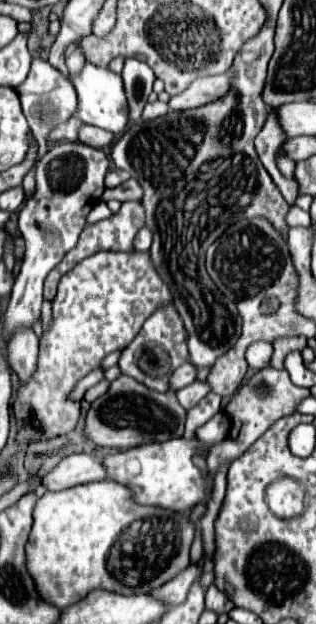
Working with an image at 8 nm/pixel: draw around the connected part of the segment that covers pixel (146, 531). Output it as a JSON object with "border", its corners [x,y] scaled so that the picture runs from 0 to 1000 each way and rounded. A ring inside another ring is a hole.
{"border":[[[361,769],[253,776],[190,788],[146,788],[114,804],[108,843],[82,872],[89,910],[120,949],[133,949],[133,958],[184,974],[215,974],[253,965],[259,958],[272,958],[272,952],[285,952],[285,946],[304,942],[380,952],[475,949],[538,933],[601,904],[601,875],[614,853],[620,840],[608,837],[595,821],[449,811],[424,804],[418,785]]]}

